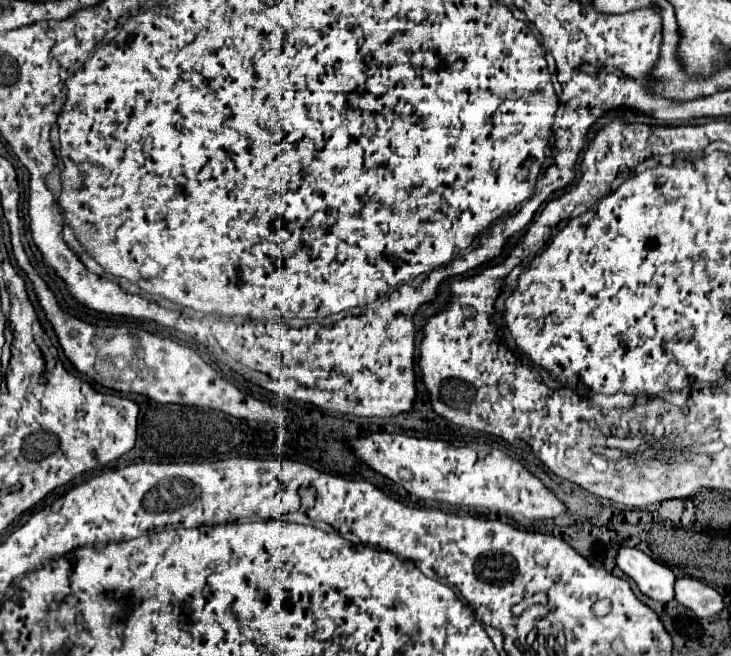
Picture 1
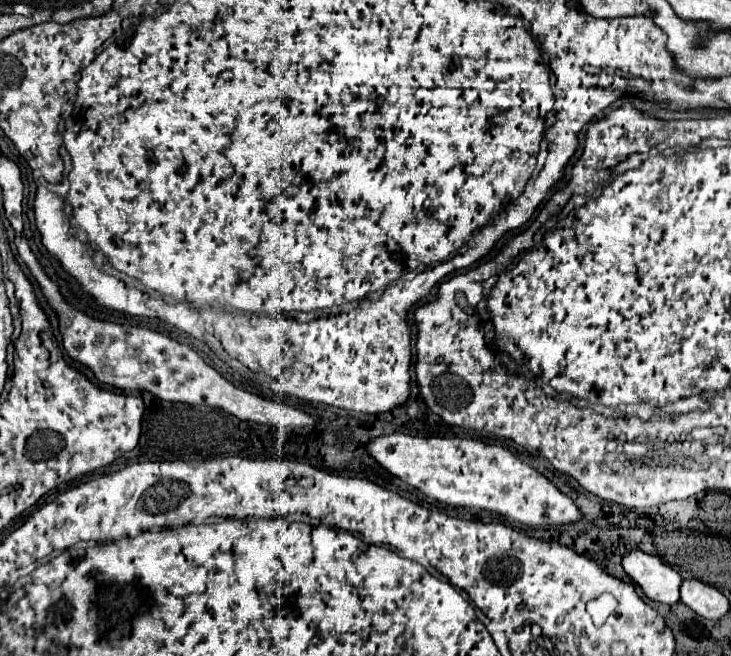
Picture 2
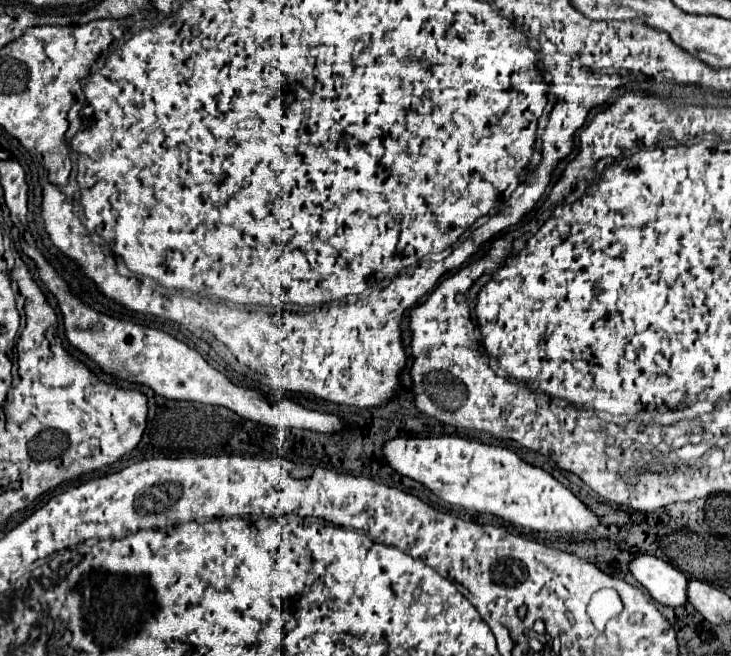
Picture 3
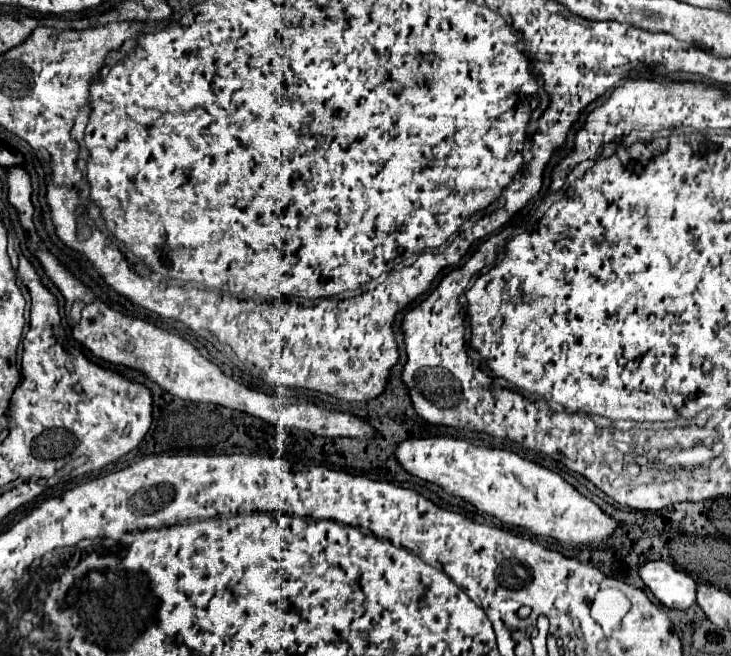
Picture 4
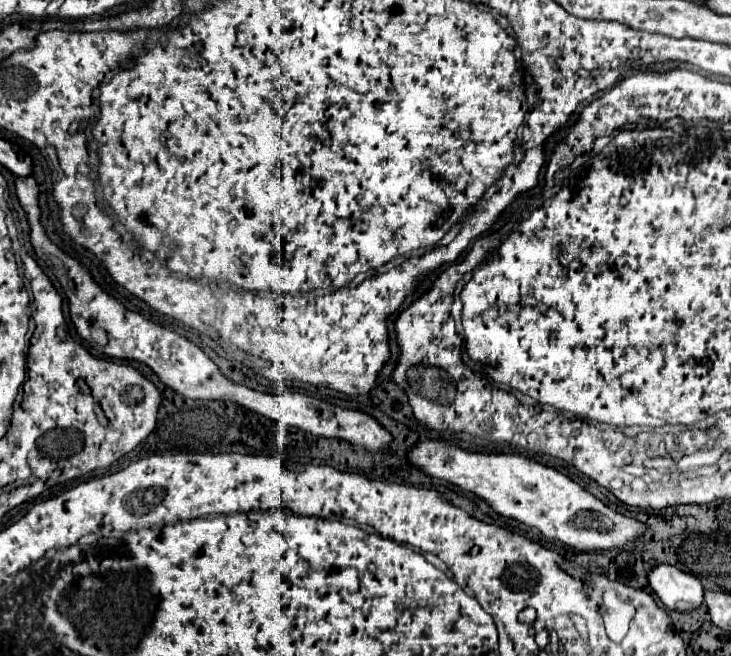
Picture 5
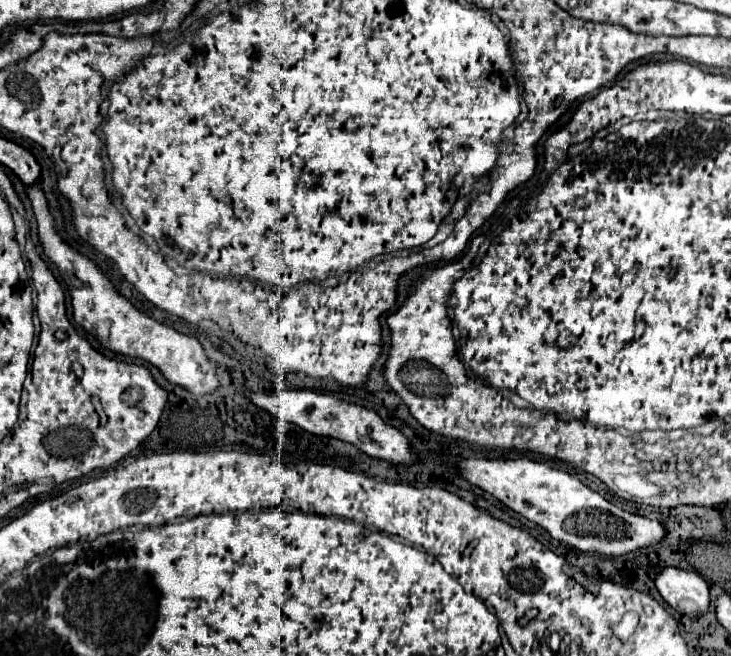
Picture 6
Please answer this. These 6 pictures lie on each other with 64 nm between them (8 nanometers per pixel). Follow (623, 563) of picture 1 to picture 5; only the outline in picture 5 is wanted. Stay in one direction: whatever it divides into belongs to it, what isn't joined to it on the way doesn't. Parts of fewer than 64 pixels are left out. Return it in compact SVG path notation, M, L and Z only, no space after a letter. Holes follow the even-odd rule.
M658 564L648 572L648 584L668 610L690 612L702 606L702 584L690 574L672 564Z

